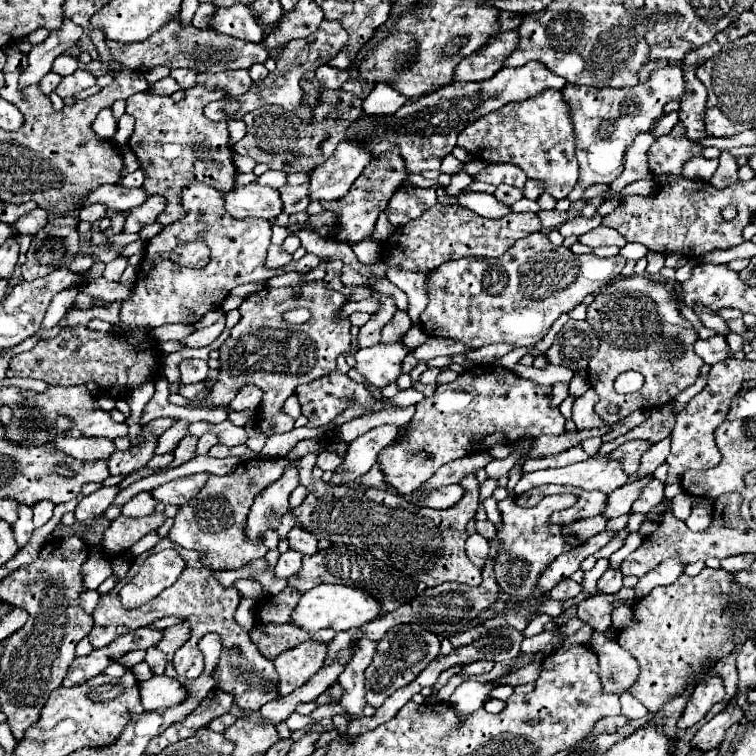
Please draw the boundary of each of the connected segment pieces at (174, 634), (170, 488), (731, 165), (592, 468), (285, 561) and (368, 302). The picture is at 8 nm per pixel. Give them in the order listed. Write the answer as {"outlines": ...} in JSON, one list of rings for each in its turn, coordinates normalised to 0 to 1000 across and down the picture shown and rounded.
{"outlines":[[[[233,824],[233,827],[228,827],[228,829],[222,829],[222,832],[214,835],[214,845],[209,848],[206,856],[220,866],[222,882],[220,882],[217,890],[225,893],[225,896],[235,896],[233,888],[230,888],[230,882],[228,882],[228,866],[249,845],[249,840],[251,840],[251,832],[249,832],[246,824]]],[[[259,626],[259,628],[251,628],[251,631],[230,634],[230,636],[220,639],[220,642],[206,644],[204,657],[209,663],[225,665],[225,668],[243,668],[254,657],[259,657],[259,652],[270,644],[275,631],[278,631],[278,626]]],[[[955,200],[950,210],[952,210],[952,221],[942,231],[939,245],[950,247],[950,250],[958,250],[958,247],[976,239],[976,216],[974,216],[974,210],[966,200]]],[[[788,602],[778,604],[775,610],[765,610],[741,620],[720,620],[693,626],[690,634],[683,639],[680,649],[693,652],[712,642],[749,642],[749,644],[767,644],[775,649],[796,649],[810,652],[817,644],[831,639],[831,628],[823,620],[823,610],[810,607],[807,602]]],[[[381,726],[376,734],[370,734],[365,750],[362,750],[362,761],[368,766],[381,766],[386,761],[392,761],[399,750],[399,731]]],[[[487,393],[481,398],[460,398],[455,403],[455,417],[460,419],[466,411],[484,411],[484,414],[497,414],[503,409],[500,393]]]]}

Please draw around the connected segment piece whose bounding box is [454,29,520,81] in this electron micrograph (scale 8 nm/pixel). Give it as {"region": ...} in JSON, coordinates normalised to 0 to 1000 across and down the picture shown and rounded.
{"region":[[[664,41],[643,65],[624,70],[624,75],[616,75],[611,86],[606,86],[606,94],[601,94],[603,107],[640,107],[648,104],[653,97],[659,97],[667,89],[669,75],[680,65],[685,65],[685,41]]]}

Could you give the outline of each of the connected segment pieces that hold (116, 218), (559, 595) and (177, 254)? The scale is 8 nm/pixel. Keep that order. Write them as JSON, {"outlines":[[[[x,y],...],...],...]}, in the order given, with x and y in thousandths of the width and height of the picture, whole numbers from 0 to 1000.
{"outlines":[[[[146,282],[143,287],[146,287],[148,298],[146,298],[146,303],[140,303],[138,308],[146,308],[146,311],[159,308],[159,306],[164,303],[164,287],[167,287],[167,282]]],[[[746,766],[746,769],[738,771],[738,776],[733,776],[733,779],[728,782],[728,790],[746,795],[746,792],[762,790],[767,782],[770,782],[767,771],[762,771],[762,769],[757,769],[757,766]]],[[[251,319],[237,324],[235,329],[230,329],[225,343],[230,343],[230,348],[246,351],[246,353],[270,353],[278,343],[278,332],[272,329],[271,320]]]]}

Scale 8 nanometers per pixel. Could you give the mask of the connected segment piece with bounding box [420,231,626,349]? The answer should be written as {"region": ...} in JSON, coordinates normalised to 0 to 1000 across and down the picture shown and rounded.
{"region":[[[712,306],[690,313],[664,340],[614,340],[590,345],[566,361],[569,398],[556,417],[556,430],[571,446],[595,446],[624,462],[651,454],[706,459],[743,414],[815,369],[825,351],[823,337],[807,343],[794,343],[786,335],[762,337],[746,324],[730,324]]]}

